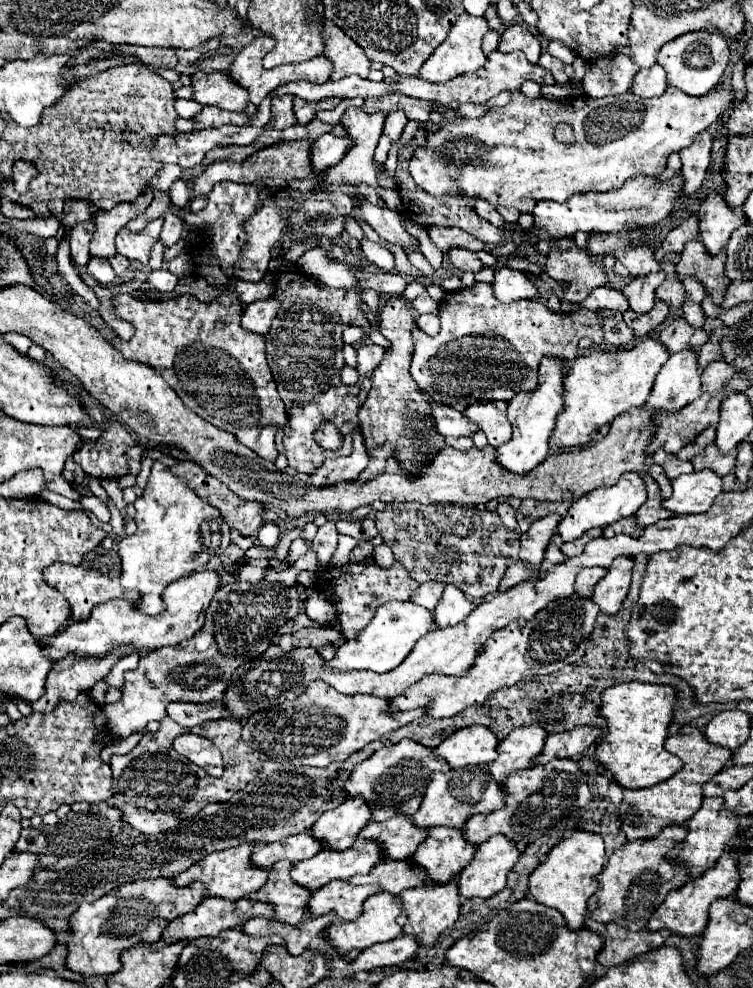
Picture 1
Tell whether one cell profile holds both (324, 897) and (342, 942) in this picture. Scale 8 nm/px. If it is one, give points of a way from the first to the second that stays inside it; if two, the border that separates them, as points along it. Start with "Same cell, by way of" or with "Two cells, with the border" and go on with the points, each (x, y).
Two cells, with the border (338, 921), (352, 922), (358, 919), (362, 914), (364, 901), (367, 901), (368, 897), (379, 893), (381, 890)

